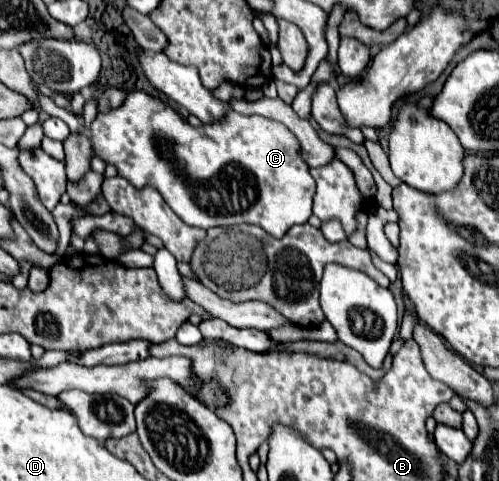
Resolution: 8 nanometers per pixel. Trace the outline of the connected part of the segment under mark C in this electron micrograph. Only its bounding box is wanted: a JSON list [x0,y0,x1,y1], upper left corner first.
[89,91,315,237]

